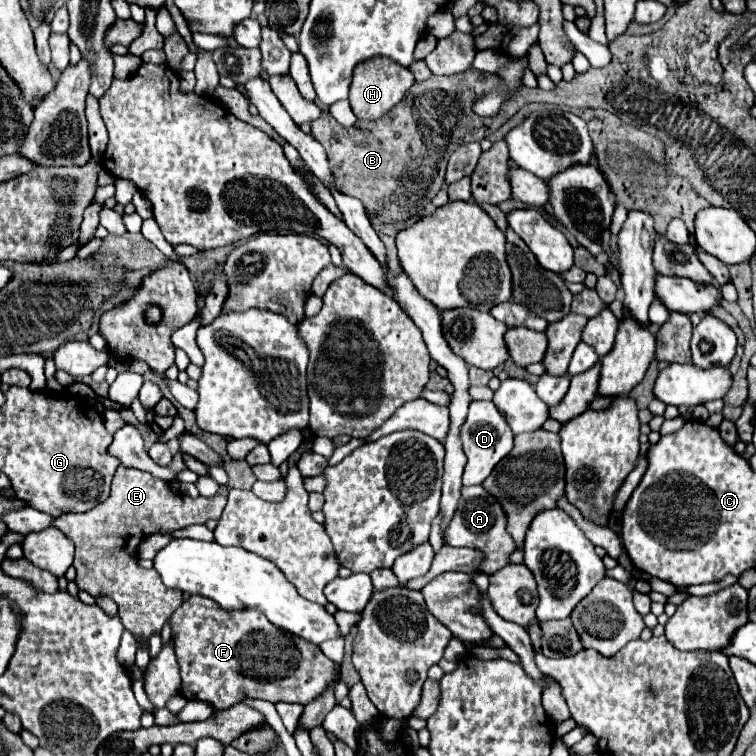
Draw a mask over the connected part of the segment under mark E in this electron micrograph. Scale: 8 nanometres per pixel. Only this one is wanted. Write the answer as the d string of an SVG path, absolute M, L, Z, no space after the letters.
M120 466L114 474L112 492L106 502L98 504L90 512L66 513L56 518L58 524L54 526L76 546L74 568L78 572L78 588L92 596L110 596L118 604L118 616L126 630L130 630L136 640L146 642L152 632L162 630L164 620L182 604L182 592L166 588L160 576L154 576L156 572L144 570L136 564L136 548L142 542L142 534L148 536L154 532L178 530L190 524L204 524L210 518L220 518L228 490L228 486L220 486L220 492L212 498L190 498L172 492L164 480L158 480L148 472Z

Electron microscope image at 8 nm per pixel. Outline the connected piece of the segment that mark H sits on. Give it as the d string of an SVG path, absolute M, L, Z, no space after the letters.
M376 56L374 60L366 60L358 64L358 68L354 68L354 78L350 84L348 100L356 118L378 120L406 96L412 84L414 84L414 76L408 68L394 64L394 60L386 60L384 56Z

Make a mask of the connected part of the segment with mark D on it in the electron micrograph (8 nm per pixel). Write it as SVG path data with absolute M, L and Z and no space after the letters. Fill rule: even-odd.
M472 402L468 416L460 426L460 440L468 458L468 464L464 468L464 486L482 484L490 476L494 466L512 450L512 438L514 434L494 402Z

